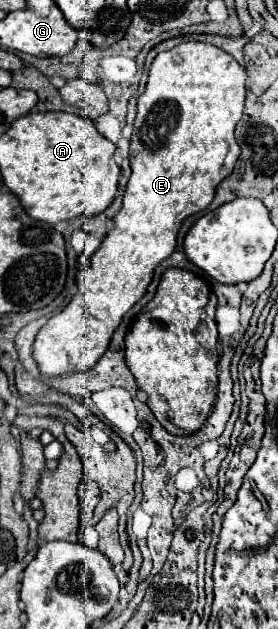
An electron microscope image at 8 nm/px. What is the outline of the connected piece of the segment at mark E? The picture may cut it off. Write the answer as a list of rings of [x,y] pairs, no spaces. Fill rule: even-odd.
[[[184,42],[154,58],[146,90],[138,96],[138,114],[130,140],[130,180],[124,192],[124,204],[114,216],[114,228],[104,236],[100,248],[78,274],[78,294],[68,306],[54,314],[36,334],[32,356],[44,376],[78,374],[94,368],[106,352],[122,316],[146,294],[154,268],[176,248],[176,236],[182,222],[204,210],[216,192],[216,186],[234,170],[240,146],[234,138],[234,126],[242,118],[246,94],[246,72],[224,50],[204,42]]]

